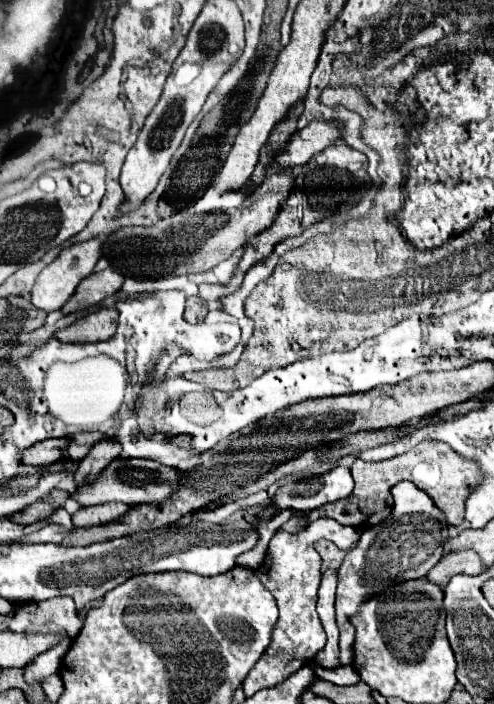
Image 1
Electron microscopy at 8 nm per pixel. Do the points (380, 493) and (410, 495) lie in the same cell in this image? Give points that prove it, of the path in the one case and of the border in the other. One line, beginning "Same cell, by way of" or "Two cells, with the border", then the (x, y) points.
Two cells, with the border (383, 521), (392, 515), (394, 505), (391, 493), (392, 488), (403, 481), (410, 481), (416, 484), (420, 490), (428, 494), (436, 506)

